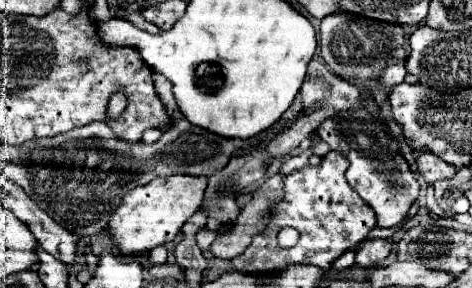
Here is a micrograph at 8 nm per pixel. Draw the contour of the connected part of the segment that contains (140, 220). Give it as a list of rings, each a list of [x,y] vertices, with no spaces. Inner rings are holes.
[[[174,174],[170,178],[156,178],[146,186],[138,186],[126,194],[122,206],[110,216],[108,228],[114,246],[130,254],[146,254],[154,246],[168,244],[182,230],[184,222],[200,208],[208,178],[204,176],[182,176]]]

